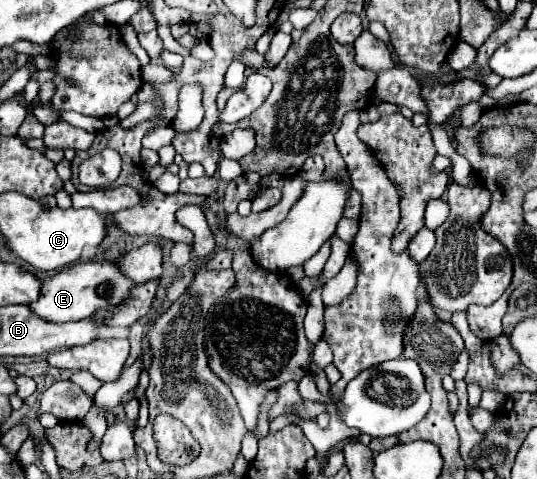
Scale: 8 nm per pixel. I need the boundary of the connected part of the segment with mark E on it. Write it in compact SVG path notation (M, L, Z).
M89 261L89 263L77 263L69 269L59 271L51 279L43 281L41 295L37 301L29 303L29 309L37 313L37 317L53 323L67 323L67 321L81 321L91 317L97 309L119 305L123 299L127 299L133 283L125 279L125 275L119 273L117 263L113 261Z

